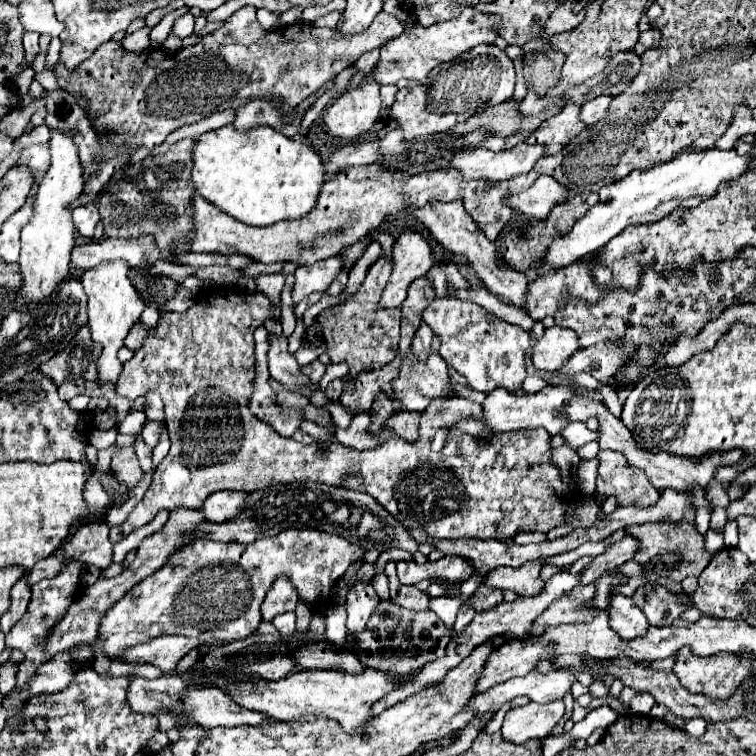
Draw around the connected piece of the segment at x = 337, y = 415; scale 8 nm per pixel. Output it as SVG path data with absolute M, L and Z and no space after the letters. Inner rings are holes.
M329 403L327 405L327 409L329 409L329 413L331 413L331 417L333 417L333 421L335 421L335 425L337 427L349 427L349 423L351 423L351 413L347 413L343 407L339 407L337 403Z

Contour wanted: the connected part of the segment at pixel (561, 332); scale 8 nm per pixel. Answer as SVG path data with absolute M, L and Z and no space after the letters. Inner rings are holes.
M553 325L545 329L543 337L533 345L531 359L539 371L557 371L577 351L577 333Z

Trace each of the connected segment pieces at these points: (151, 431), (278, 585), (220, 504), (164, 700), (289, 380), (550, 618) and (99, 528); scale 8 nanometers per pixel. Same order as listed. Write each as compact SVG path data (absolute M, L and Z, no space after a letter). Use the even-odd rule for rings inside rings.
M145 421L141 435L143 435L143 441L145 441L147 445L155 447L157 441L159 441L159 433L161 433L161 425L159 425L157 421Z
M279 575L273 581L273 585L261 605L263 621L271 621L275 615L285 613L285 611L295 611L297 599L299 599L299 595L297 595L297 589L293 587L293 583L285 575Z
M217 491L209 495L201 505L205 521L223 523L227 519L233 519L241 511L245 497L247 497L245 493L237 493L237 491Z
M163 673L157 679L143 679L133 677L127 687L127 703L137 713L153 713L157 709L179 709L181 707L181 693L185 691L187 683L183 677L175 673Z
M269 335L269 373L271 377L281 383L287 391L295 391L295 387L309 387L315 389L313 383L301 373L301 367L297 365L295 357L287 353L287 339Z
M577 585L575 589L571 589L569 593L565 593L563 597L559 597L553 605L549 605L549 609L545 609L545 613L541 613L533 625L535 627L555 627L561 623L583 623L583 621L591 621L597 613L589 613L589 609L577 609L579 603L589 601L589 597L593 597L593 585Z
M93 523L83 525L79 531L73 533L73 537L59 547L55 553L51 553L45 561L39 561L29 571L29 585L35 585L37 581L45 577L55 577L65 561L83 561L87 565L95 565L99 569L105 569L111 563L111 541L109 541L109 525L107 523Z

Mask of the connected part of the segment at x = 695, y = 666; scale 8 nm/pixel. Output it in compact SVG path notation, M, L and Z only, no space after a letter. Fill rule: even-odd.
M687 647L681 648L677 652L677 663L673 667L675 675L679 677L681 685L689 693L701 693L711 699L729 699L747 679L753 679L753 655L749 651L739 651L739 653L717 653L711 656L694 655Z

